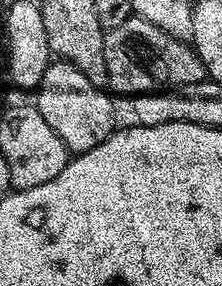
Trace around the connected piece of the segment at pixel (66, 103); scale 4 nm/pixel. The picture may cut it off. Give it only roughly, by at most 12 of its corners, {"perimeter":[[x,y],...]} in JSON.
{"perimeter":[[49,63],[38,114],[69,153],[117,127],[113,97],[73,64]]}

